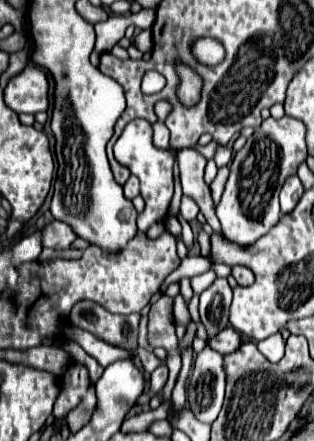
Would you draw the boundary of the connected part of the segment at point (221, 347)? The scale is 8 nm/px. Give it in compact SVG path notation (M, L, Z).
M226 327L220 335L216 335L216 339L212 339L212 347L216 347L216 351L228 355L228 353L234 353L240 349L240 345L244 343L244 339L240 337L240 333L232 327Z

